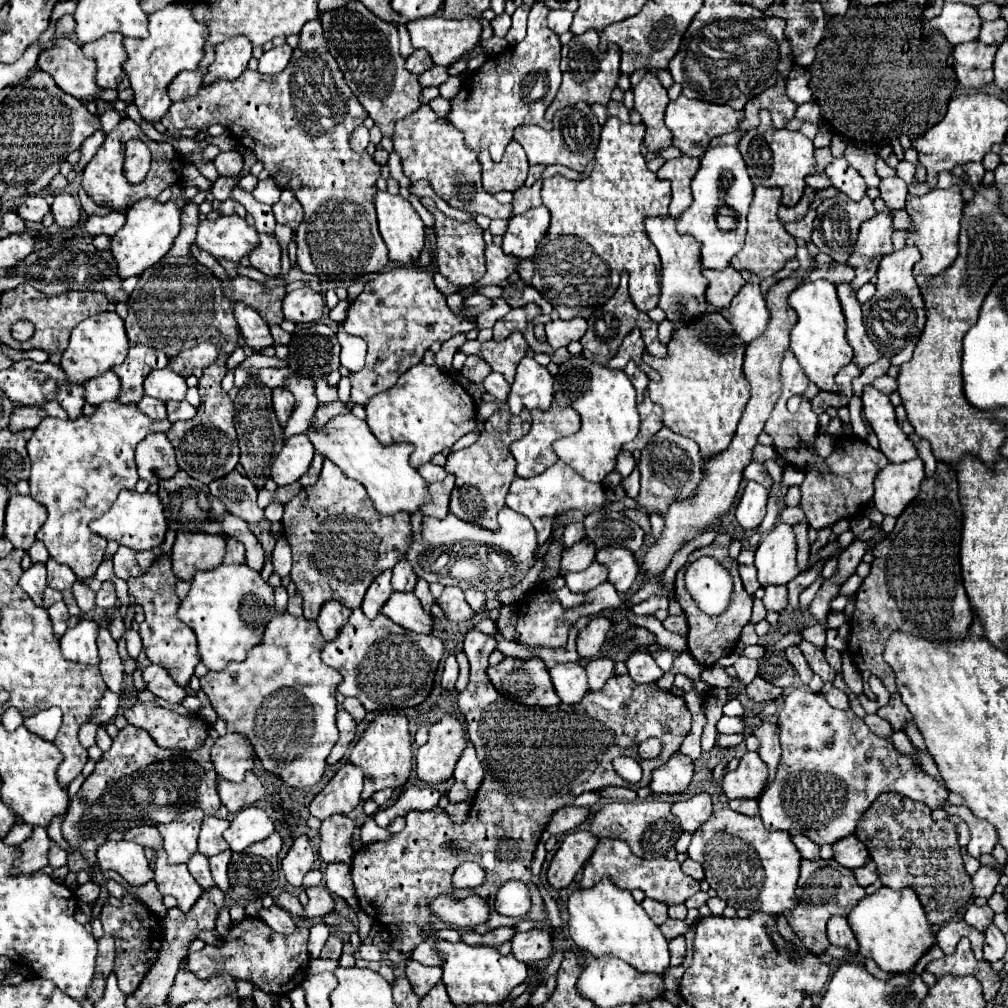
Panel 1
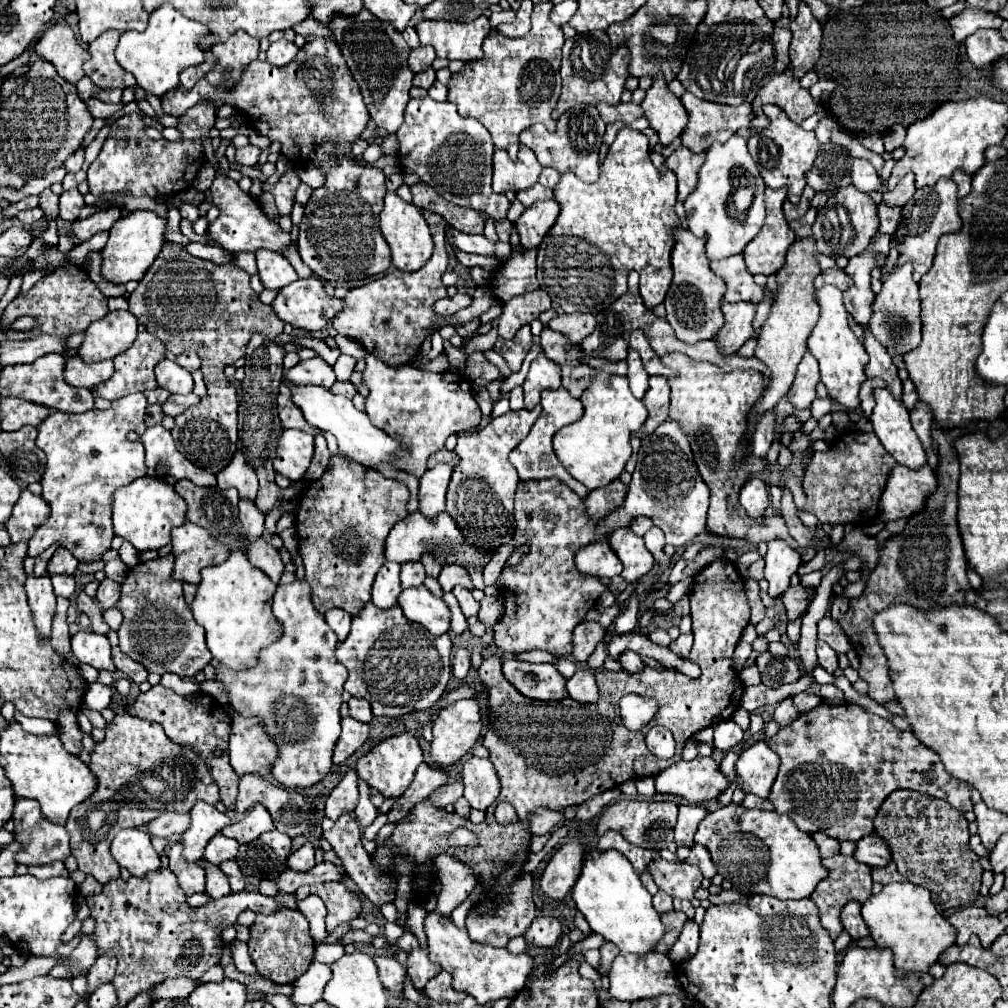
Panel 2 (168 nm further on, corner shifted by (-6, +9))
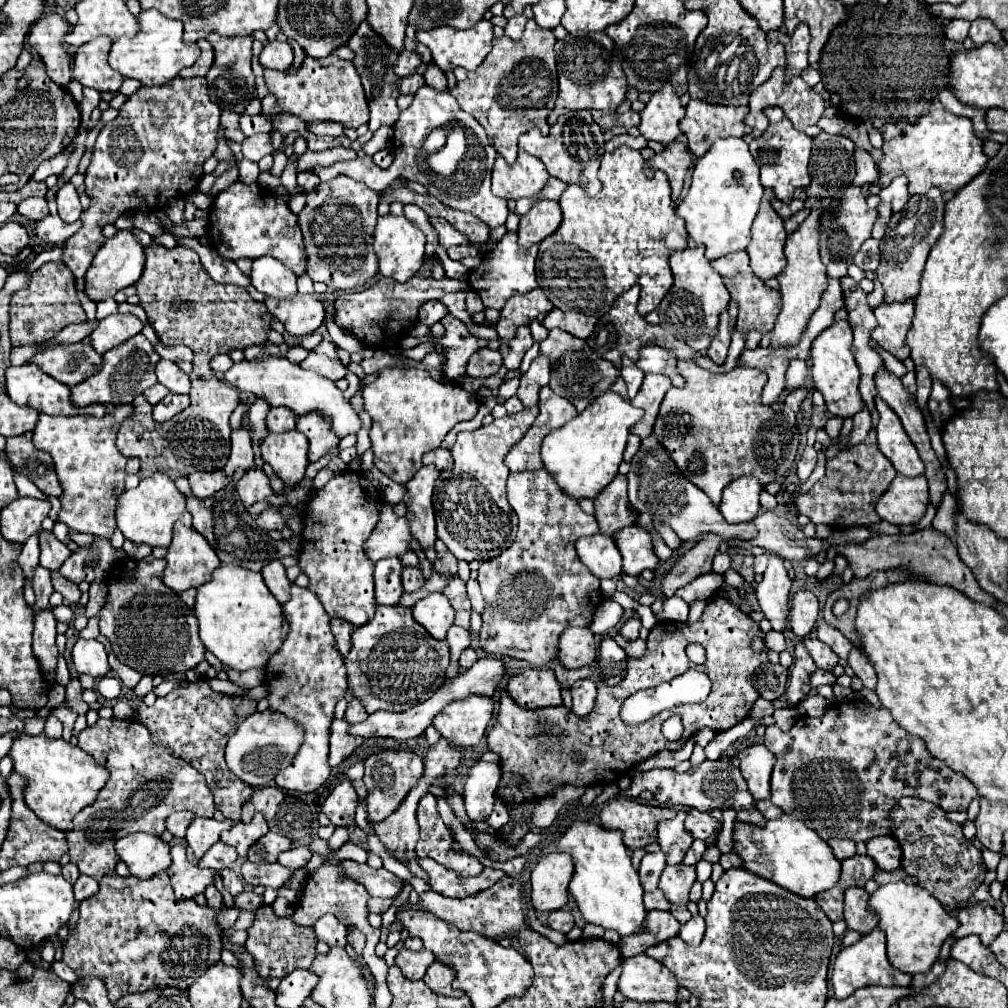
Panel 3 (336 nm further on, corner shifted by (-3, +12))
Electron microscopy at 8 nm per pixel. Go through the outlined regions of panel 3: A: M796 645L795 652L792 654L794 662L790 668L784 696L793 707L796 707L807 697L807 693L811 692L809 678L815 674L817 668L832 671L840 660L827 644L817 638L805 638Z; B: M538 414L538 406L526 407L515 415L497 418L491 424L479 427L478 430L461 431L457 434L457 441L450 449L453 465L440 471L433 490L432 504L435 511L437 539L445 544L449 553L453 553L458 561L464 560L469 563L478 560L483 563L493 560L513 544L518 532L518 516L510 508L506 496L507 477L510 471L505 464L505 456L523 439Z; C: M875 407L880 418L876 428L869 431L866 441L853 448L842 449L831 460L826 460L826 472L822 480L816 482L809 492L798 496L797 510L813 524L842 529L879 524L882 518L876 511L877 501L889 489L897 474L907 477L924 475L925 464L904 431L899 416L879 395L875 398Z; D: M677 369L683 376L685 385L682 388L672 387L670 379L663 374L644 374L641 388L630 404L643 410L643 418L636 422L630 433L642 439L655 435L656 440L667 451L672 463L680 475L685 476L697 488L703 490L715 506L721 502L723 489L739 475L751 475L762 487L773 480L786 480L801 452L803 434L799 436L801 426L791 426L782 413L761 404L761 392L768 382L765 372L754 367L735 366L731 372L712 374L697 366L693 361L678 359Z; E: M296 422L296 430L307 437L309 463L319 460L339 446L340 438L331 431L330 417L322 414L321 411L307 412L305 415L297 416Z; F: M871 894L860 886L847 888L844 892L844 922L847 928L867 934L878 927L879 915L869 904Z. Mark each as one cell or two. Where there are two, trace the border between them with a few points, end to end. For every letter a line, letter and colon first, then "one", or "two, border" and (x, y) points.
A: two, border (800, 642), (809, 655), (816, 668)
B: one
C: two, border (874, 429), (878, 449), (898, 472)
D: two, border (672, 387), (662, 397), (651, 429), (652, 434)
E: one
F: one

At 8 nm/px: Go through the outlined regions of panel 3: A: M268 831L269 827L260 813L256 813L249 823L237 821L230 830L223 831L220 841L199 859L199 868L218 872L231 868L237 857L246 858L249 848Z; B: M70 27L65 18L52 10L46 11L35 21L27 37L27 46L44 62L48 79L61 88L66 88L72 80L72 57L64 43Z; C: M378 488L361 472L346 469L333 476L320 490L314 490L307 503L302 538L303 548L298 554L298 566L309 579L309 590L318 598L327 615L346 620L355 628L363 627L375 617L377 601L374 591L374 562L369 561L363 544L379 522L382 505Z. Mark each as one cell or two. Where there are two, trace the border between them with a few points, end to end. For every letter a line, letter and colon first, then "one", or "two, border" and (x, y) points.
A: two, border (219, 841), (231, 846), (238, 855)
B: one
C: one

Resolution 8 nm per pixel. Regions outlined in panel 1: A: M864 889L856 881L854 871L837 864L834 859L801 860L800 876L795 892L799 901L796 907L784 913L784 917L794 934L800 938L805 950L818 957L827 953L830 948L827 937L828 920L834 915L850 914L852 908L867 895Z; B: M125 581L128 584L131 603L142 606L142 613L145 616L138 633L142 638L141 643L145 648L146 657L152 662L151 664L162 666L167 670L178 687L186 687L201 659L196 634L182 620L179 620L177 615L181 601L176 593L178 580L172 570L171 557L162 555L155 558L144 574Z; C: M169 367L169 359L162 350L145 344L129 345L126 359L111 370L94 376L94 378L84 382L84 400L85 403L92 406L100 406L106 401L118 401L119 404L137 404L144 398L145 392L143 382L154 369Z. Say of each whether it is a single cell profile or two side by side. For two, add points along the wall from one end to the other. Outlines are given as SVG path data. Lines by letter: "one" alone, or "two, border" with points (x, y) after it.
A: one
B: one
C: two, border (111, 369), (120, 384), (119, 393), (115, 397), (116, 400)

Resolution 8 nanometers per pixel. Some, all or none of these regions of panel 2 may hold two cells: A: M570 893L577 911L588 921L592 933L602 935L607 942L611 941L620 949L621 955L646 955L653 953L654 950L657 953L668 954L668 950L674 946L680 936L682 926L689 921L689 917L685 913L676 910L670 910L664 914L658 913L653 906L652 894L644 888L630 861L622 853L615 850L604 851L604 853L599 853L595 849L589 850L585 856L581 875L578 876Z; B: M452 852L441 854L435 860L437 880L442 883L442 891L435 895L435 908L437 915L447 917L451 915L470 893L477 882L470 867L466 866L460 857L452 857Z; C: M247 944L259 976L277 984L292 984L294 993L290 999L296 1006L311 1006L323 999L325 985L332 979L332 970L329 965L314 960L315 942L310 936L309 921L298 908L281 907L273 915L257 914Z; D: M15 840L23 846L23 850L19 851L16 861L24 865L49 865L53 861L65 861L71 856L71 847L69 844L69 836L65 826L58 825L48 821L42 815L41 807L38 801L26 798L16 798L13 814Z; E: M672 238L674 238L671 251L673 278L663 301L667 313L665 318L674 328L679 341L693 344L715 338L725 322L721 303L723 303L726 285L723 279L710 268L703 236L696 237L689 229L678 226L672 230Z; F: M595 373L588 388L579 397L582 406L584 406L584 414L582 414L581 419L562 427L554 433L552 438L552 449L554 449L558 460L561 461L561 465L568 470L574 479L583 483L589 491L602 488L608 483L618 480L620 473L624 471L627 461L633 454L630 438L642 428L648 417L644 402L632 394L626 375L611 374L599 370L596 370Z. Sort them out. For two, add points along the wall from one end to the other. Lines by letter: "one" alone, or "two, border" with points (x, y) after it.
A: two, border (661, 914), (660, 919), (665, 930), (660, 941), (655, 946), (656, 949)
B: one
C: two, border (313, 959), (304, 972), (292, 984)
D: one
E: one
F: one

